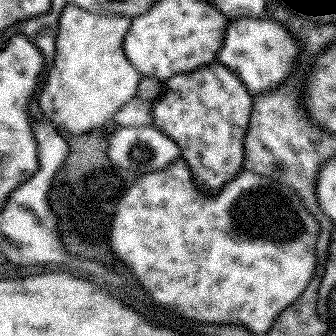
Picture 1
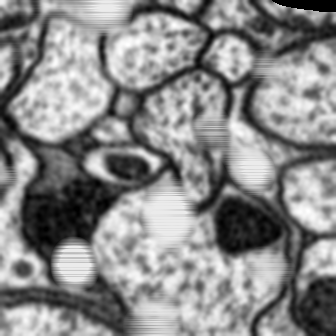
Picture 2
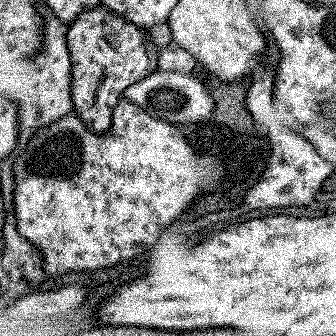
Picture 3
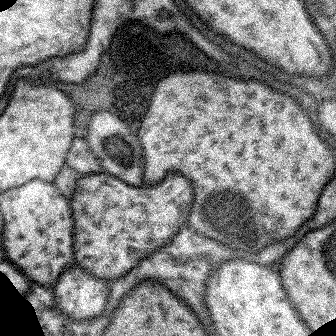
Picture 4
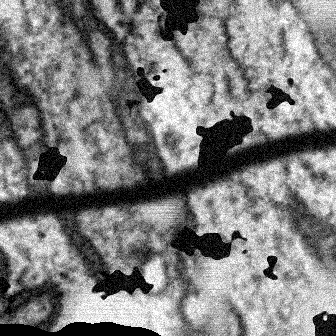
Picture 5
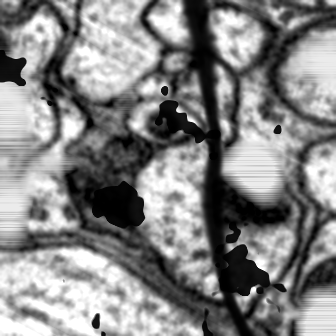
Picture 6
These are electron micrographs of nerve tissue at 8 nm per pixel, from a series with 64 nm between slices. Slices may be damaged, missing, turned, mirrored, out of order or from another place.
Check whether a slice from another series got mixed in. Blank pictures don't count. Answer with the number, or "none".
5

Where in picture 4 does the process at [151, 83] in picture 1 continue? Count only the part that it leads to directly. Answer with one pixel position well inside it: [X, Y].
[65, 181]

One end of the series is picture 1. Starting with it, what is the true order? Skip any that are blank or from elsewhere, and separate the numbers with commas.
1, 6, 3, 2, 4

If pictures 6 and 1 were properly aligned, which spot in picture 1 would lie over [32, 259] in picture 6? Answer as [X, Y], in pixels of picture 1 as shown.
[15, 291]

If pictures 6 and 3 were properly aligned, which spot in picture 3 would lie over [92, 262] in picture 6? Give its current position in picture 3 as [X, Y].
[230, 235]

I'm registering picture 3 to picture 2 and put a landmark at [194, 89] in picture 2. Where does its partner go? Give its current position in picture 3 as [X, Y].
[103, 29]

